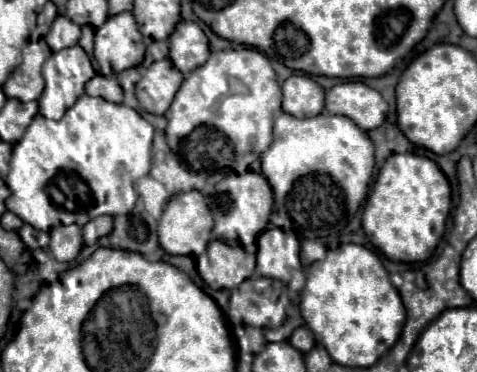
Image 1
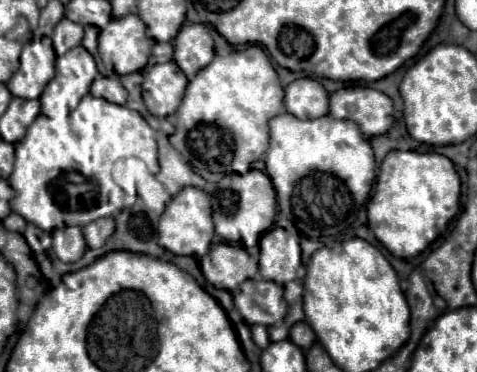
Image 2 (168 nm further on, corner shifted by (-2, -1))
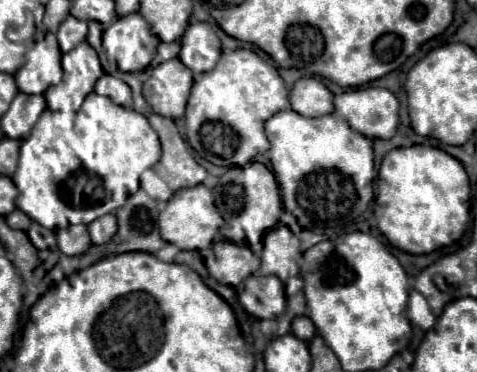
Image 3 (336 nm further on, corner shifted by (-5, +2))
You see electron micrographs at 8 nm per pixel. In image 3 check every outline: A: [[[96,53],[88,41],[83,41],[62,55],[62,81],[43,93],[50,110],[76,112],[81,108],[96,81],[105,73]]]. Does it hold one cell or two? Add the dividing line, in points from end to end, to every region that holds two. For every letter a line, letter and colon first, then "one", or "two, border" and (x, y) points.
A: one

